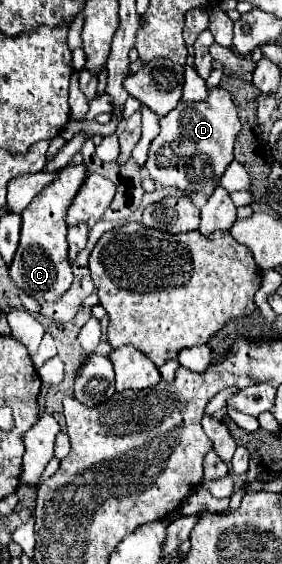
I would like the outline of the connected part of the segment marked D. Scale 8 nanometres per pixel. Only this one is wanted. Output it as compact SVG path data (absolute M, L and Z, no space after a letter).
M209 87L209 95L203 103L179 103L177 109L173 109L171 113L167 113L165 117L159 119L159 125L161 125L161 131L151 141L149 159L145 163L145 169L149 171L151 179L165 187L169 185L169 187L177 187L177 189L183 189L189 193L201 191L205 195L211 195L213 189L219 185L223 171L233 161L233 145L235 145L235 139L241 129L241 121L239 121L235 105L231 101L231 95L219 87Z

